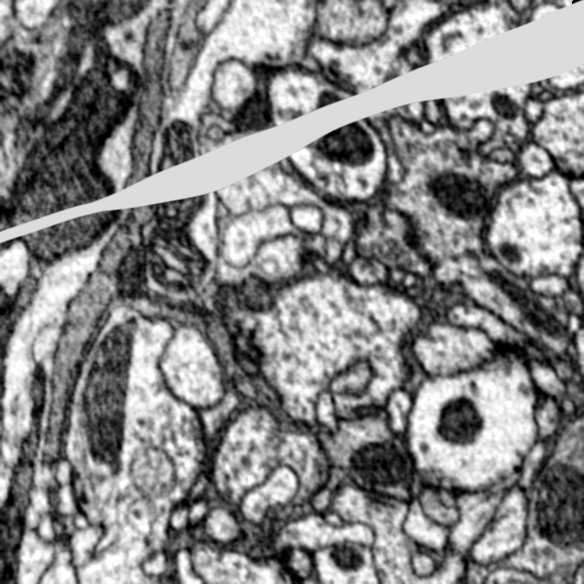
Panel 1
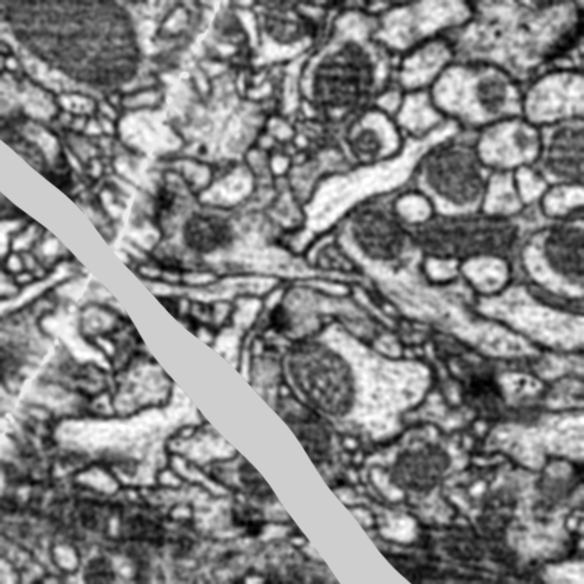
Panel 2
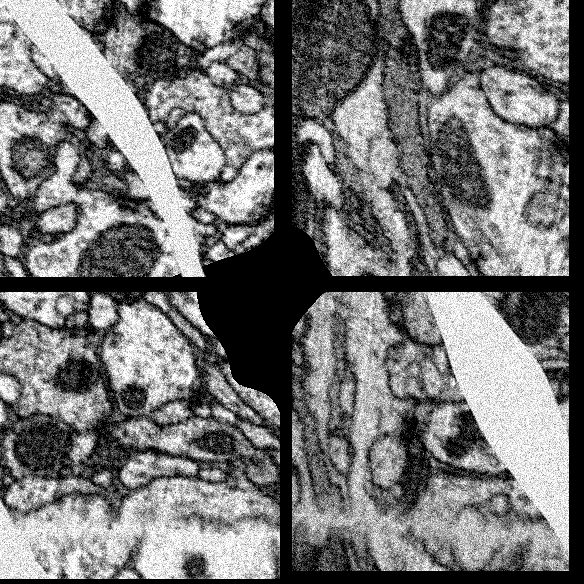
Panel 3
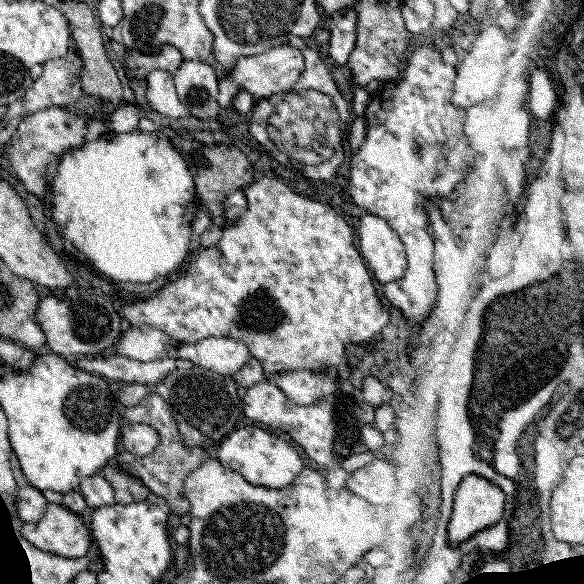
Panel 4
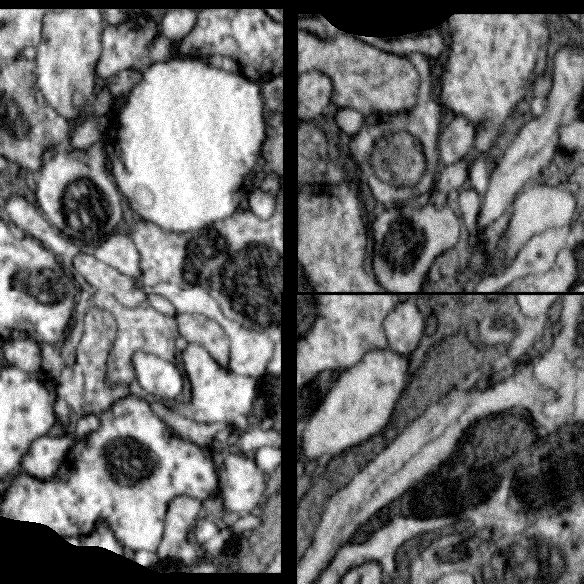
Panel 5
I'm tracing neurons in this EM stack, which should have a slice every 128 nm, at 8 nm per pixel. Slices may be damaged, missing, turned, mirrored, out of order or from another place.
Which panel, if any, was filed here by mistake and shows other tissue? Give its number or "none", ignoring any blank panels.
2

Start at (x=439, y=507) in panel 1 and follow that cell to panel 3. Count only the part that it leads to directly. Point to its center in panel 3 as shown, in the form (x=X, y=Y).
(x=245, y=61)

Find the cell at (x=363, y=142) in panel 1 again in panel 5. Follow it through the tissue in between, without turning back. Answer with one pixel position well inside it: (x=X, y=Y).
(x=157, y=376)

